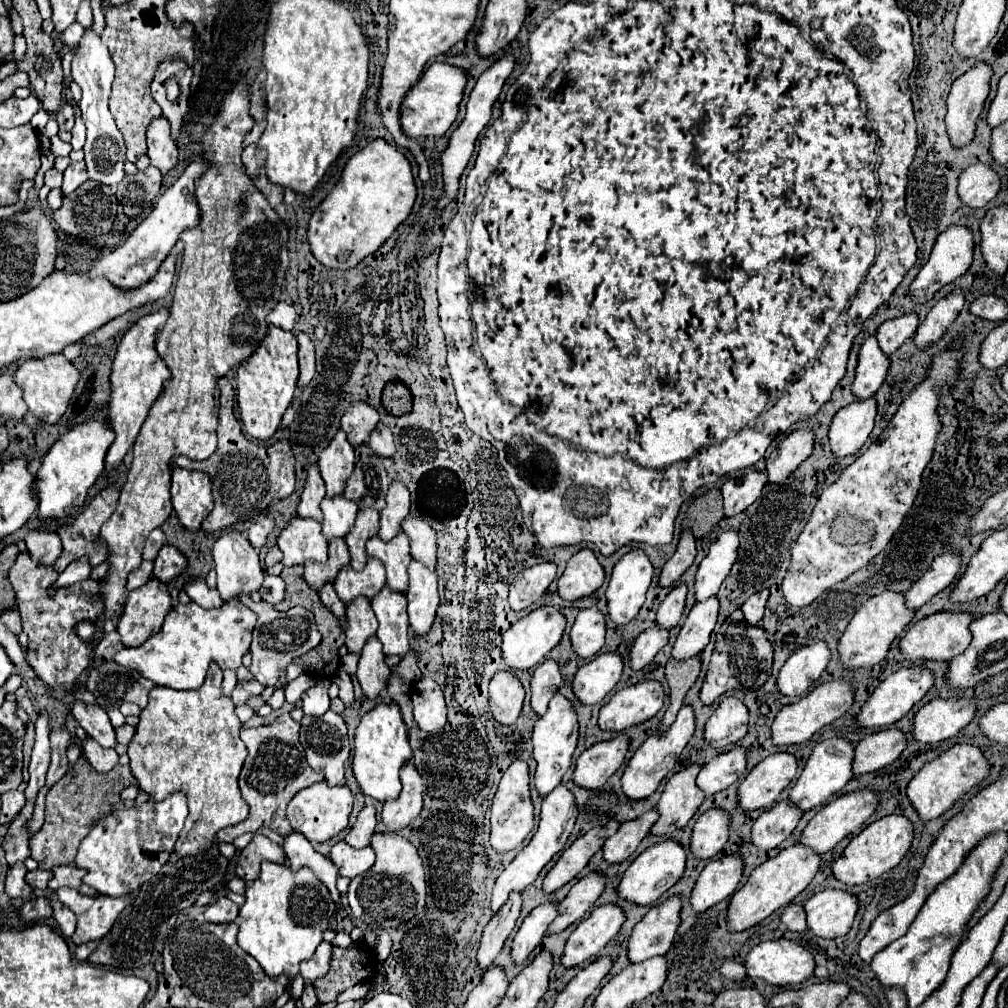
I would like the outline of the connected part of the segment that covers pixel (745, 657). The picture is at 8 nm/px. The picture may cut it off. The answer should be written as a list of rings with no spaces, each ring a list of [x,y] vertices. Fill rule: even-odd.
[[[736,610],[728,616],[728,620],[720,626],[716,634],[716,648],[710,658],[710,666],[700,690],[700,700],[704,704],[712,704],[722,694],[730,690],[756,690],[762,686],[772,672],[772,644],[766,640],[766,632],[762,628],[748,626],[742,618],[742,612]]]

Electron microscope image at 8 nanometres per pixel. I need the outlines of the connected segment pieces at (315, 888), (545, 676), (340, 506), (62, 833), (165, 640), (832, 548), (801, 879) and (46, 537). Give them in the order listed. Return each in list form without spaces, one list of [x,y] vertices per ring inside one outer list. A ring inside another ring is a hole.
[[[262,862],[260,876],[248,884],[244,898],[246,902],[238,914],[238,946],[254,956],[270,978],[280,974],[294,978],[300,962],[312,958],[316,946],[322,942],[322,930],[334,920],[336,904],[328,888],[306,868],[294,872],[284,864]]]
[[[544,660],[534,670],[534,676],[530,682],[530,690],[532,690],[530,706],[538,716],[546,714],[548,702],[556,694],[560,682],[562,682],[562,676],[560,676],[560,666],[556,660]]]
[[[336,496],[336,498],[324,498],[320,502],[320,508],[324,512],[322,528],[324,528],[324,536],[328,540],[344,538],[350,532],[350,528],[354,526],[356,512],[358,512],[356,502],[344,498],[344,496]]]
[[[78,758],[74,766],[48,790],[46,794],[46,820],[44,826],[30,836],[30,856],[46,870],[60,864],[72,864],[76,858],[76,850],[80,840],[90,832],[90,826],[100,816],[112,812],[112,806],[120,800],[120,792],[126,786],[136,786],[136,778],[128,766],[114,766],[110,772],[100,774],[92,770],[92,766]]]
[[[226,602],[220,608],[200,608],[198,604],[178,604],[164,620],[158,634],[150,636],[138,648],[122,648],[116,652],[114,662],[138,670],[144,678],[156,682],[158,686],[168,686],[176,690],[196,690],[202,686],[208,666],[212,660],[220,664],[222,670],[238,670],[242,658],[252,642],[252,630],[256,626],[256,614],[244,604]]]
[[[956,348],[952,352],[938,354],[932,360],[928,378],[904,398],[878,444],[870,444],[868,450],[820,494],[808,524],[792,546],[792,562],[784,582],[780,584],[790,606],[802,608],[812,604],[824,590],[864,568],[886,548],[912,506],[920,488],[922,470],[932,458],[934,442],[942,428],[936,414],[938,388],[956,380],[960,356],[962,352]]]
[[[794,844],[790,848],[784,848],[774,858],[768,858],[764,864],[760,864],[750,876],[748,882],[734,892],[730,904],[728,904],[728,932],[742,932],[758,922],[762,922],[766,916],[770,916],[774,910],[784,908],[790,904],[816,876],[820,866],[820,856],[812,854],[810,848],[802,844]]]
[[[32,530],[26,534],[24,542],[32,558],[44,566],[52,566],[62,552],[62,542],[58,534],[50,530]]]

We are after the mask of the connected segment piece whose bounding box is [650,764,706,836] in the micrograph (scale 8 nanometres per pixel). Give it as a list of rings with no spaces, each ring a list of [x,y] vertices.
[[[692,764],[676,772],[664,786],[664,792],[656,804],[658,820],[650,828],[652,836],[670,836],[674,830],[684,828],[694,812],[704,802],[704,792],[696,786],[700,766]]]

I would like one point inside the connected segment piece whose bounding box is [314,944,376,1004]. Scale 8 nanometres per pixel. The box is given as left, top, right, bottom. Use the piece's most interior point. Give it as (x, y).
(354, 964)

